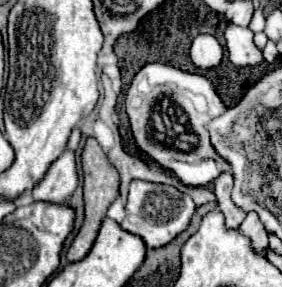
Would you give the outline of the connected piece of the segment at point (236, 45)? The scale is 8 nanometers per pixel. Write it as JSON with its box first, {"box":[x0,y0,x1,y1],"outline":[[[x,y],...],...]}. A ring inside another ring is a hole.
{"box":[224,24,264,66],"outline":[[[228,24],[224,38],[226,38],[228,58],[234,66],[254,66],[264,60],[262,52],[256,48],[256,44],[252,40],[254,34],[250,28]]]}

